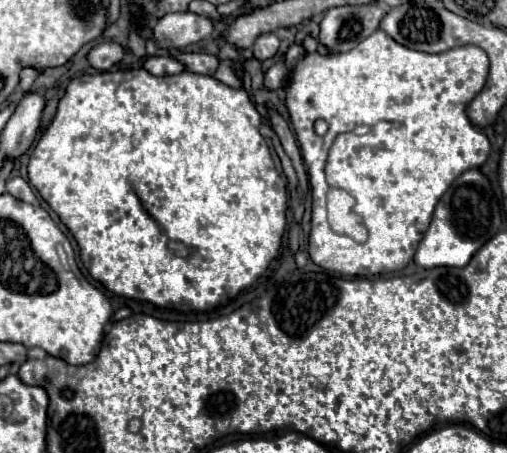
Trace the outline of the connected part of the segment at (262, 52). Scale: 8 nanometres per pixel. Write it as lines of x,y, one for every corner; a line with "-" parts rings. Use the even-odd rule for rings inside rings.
263,33
257,37
255,45
253,45
253,55
259,61
267,61
271,59
275,53
279,51
279,39
275,33

